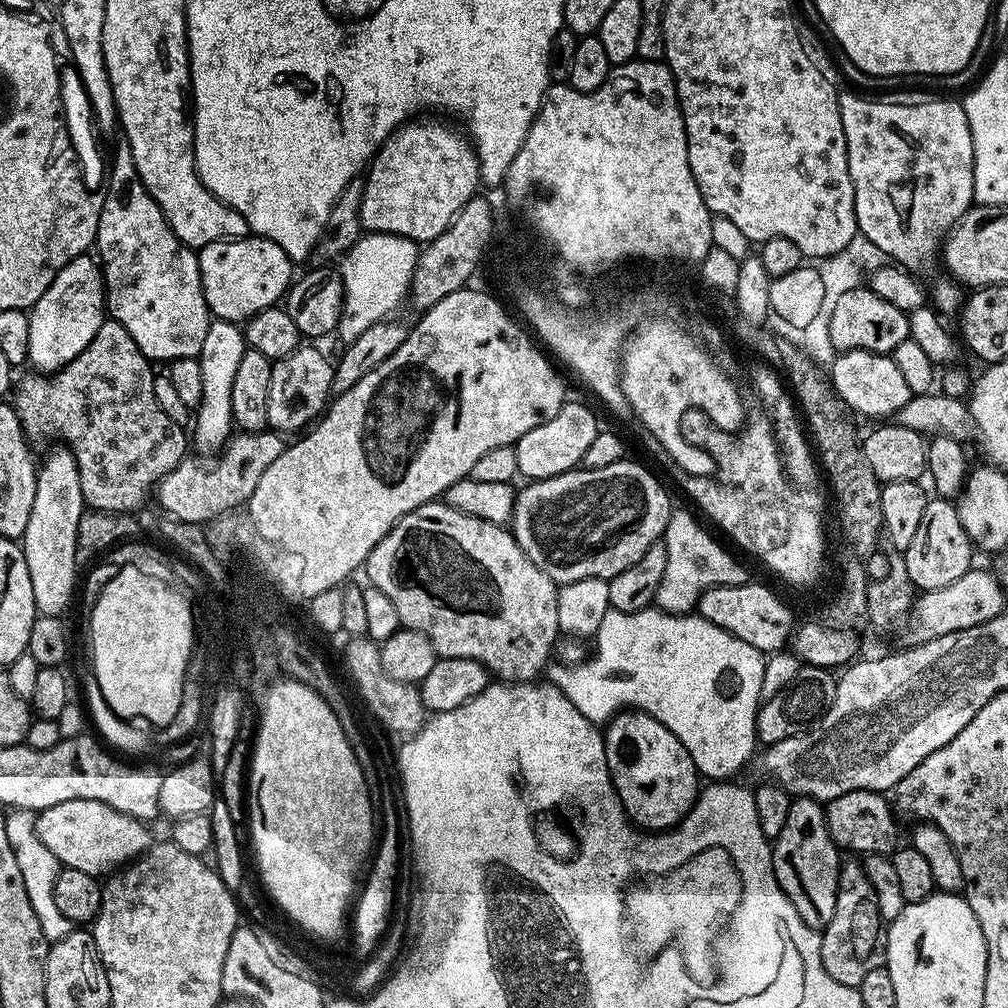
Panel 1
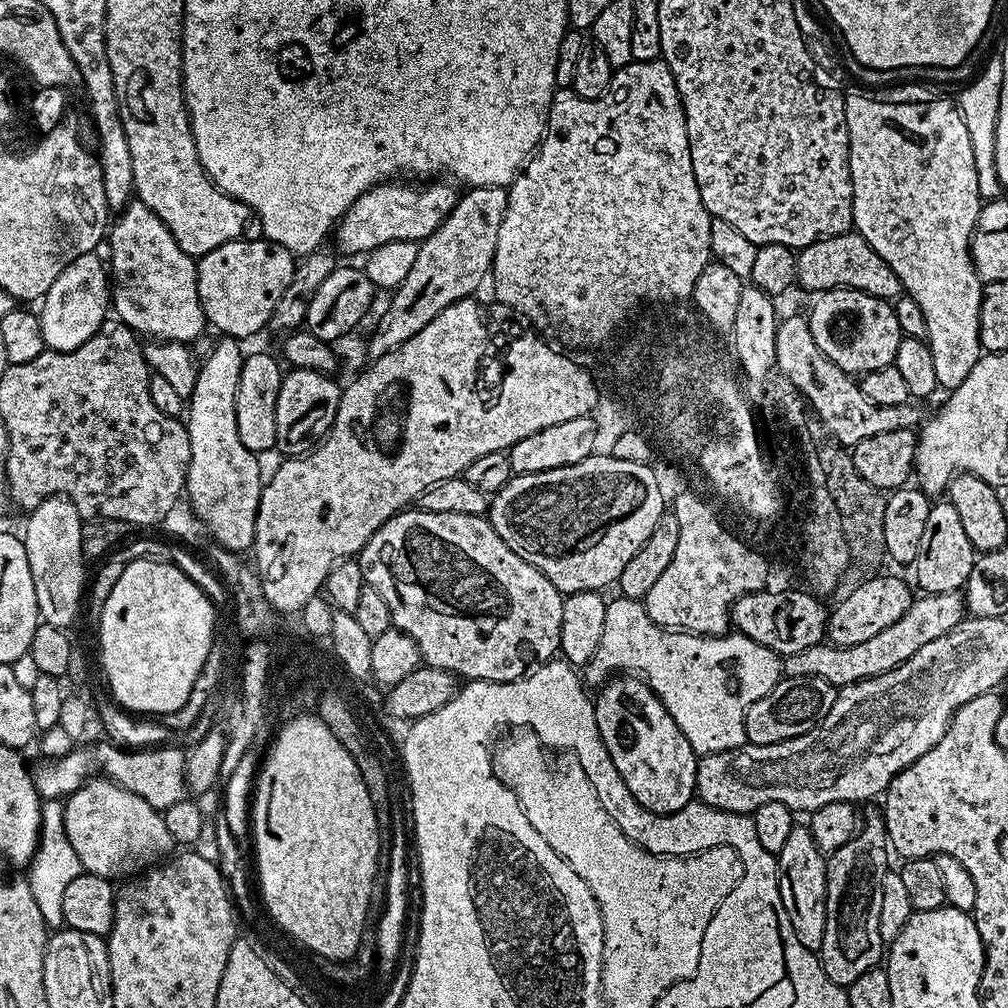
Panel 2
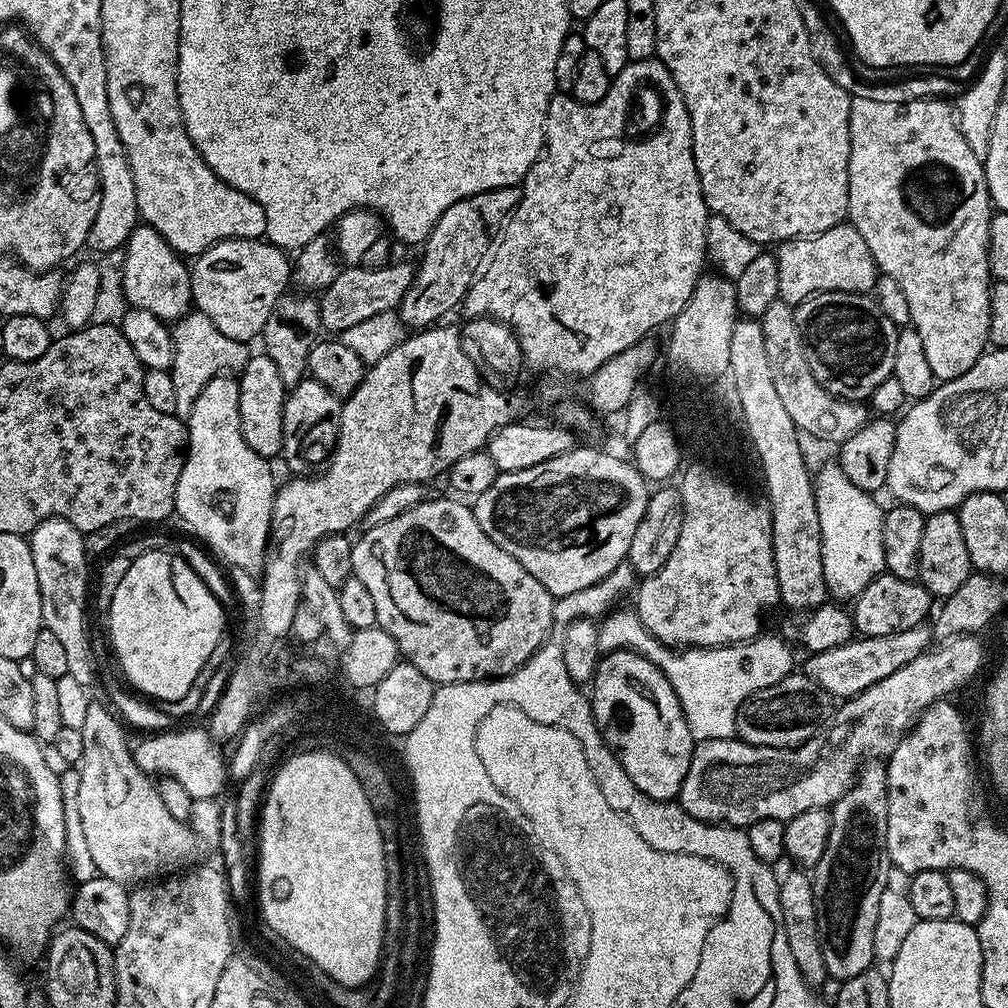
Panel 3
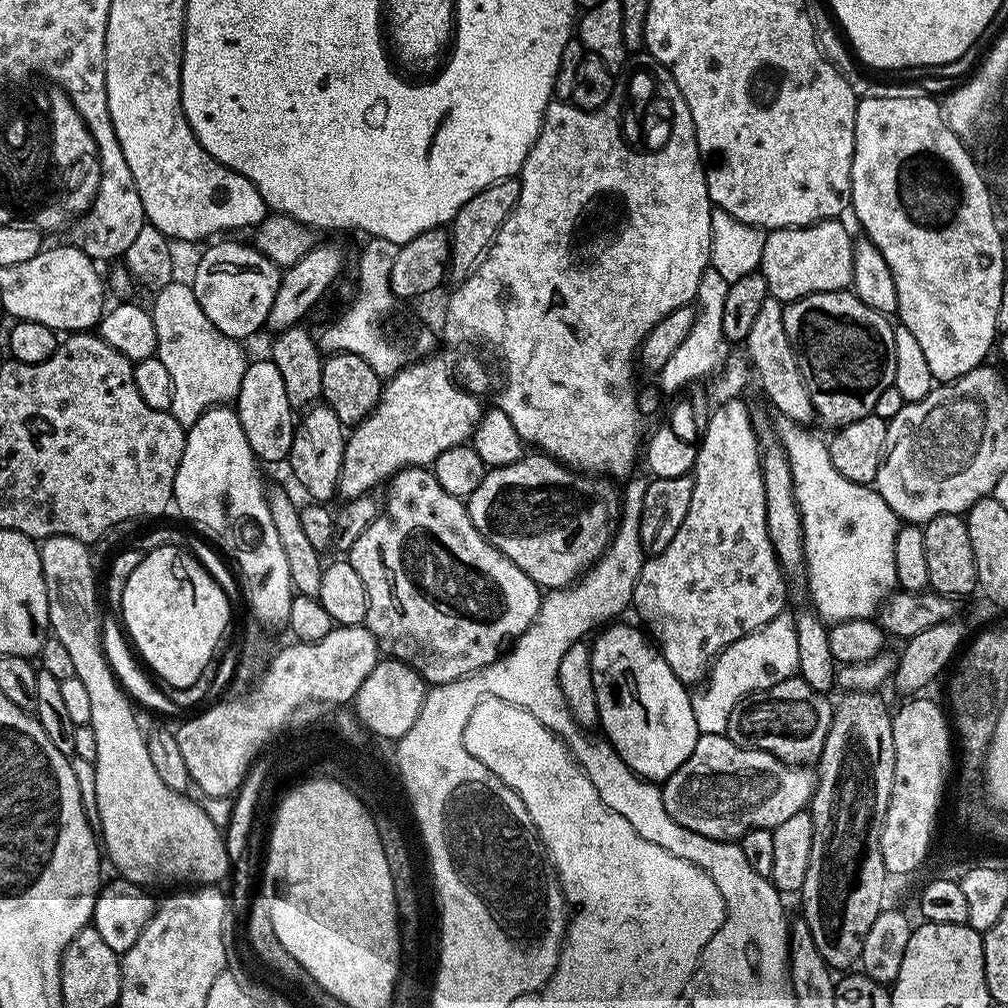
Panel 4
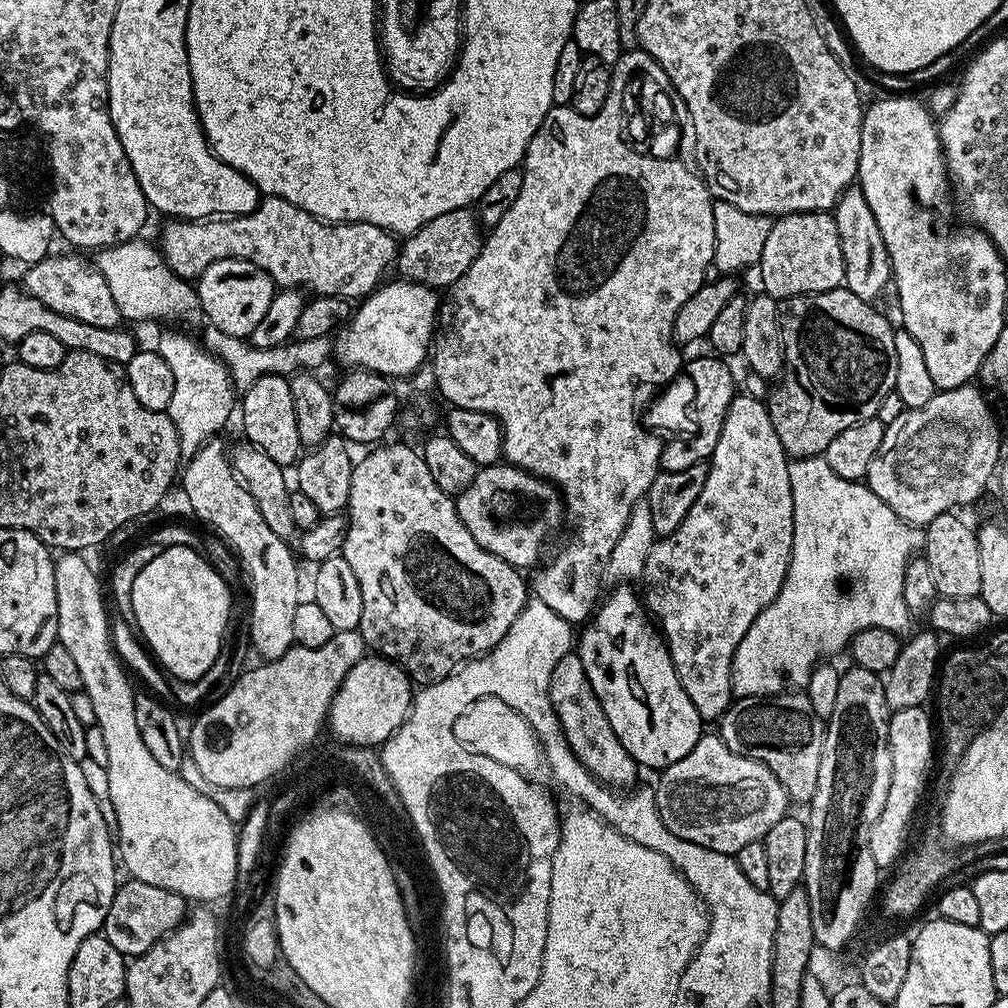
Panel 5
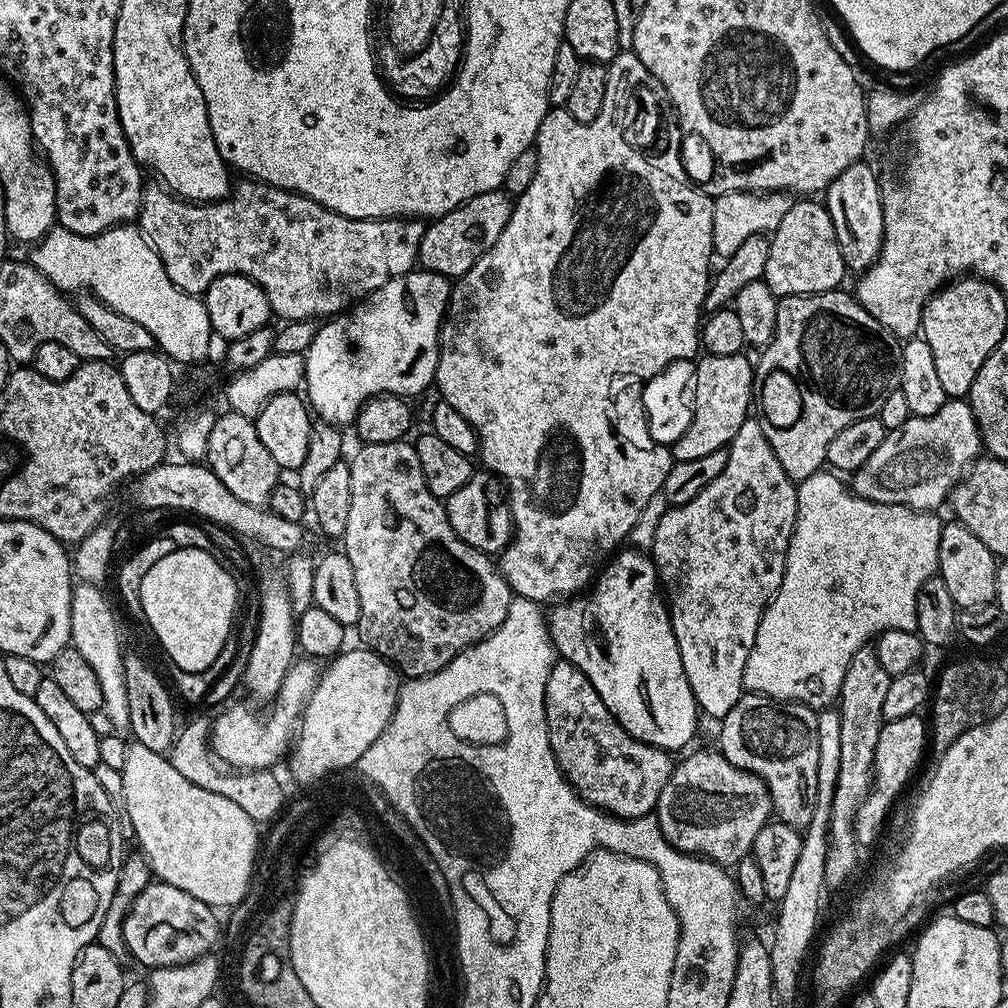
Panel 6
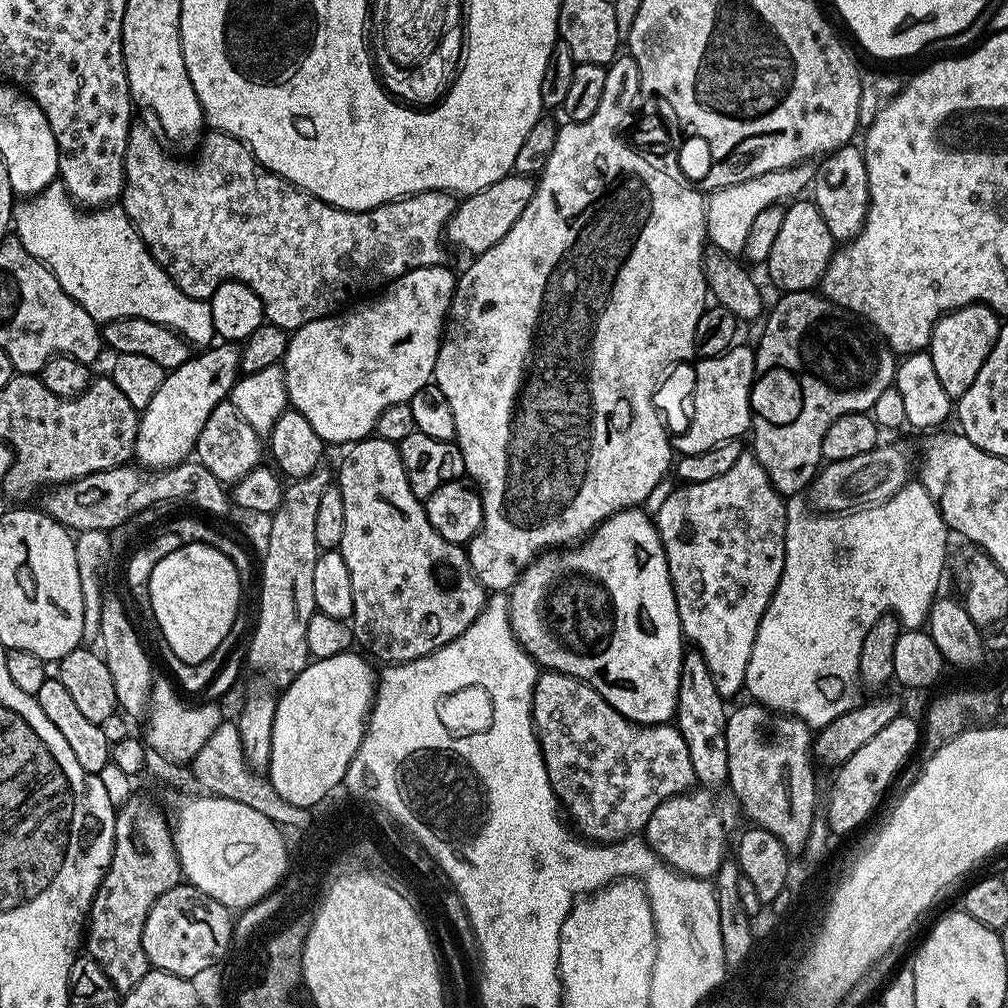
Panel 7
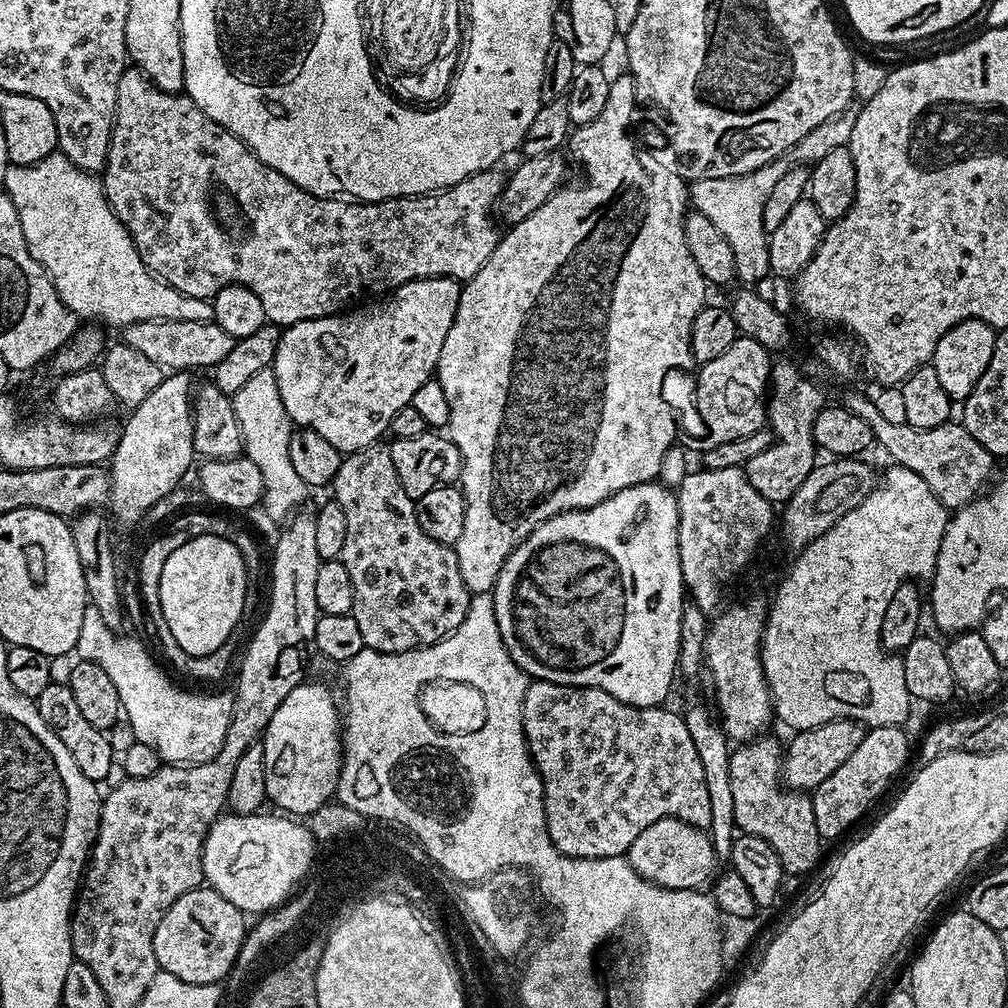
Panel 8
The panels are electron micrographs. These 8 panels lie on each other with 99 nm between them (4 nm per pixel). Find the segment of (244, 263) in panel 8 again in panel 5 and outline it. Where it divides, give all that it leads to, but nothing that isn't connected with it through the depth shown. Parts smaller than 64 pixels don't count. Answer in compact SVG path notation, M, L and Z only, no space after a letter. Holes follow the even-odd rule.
M264 196L260 205L245 216L206 220L172 218L165 224L168 225L160 232L159 251L175 276L189 282L195 281L214 262L238 258L254 262L277 289L295 288L316 296L343 296L352 302L367 296L385 279L384 271L395 265L398 255L397 237L385 228L319 220L294 206L294 202L277 196Z

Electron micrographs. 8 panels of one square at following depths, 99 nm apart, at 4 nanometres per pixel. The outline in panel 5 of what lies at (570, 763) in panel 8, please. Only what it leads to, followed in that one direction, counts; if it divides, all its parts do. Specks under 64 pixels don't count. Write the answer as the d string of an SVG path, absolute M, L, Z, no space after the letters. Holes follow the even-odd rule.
M566 655L558 666L554 666L554 674L550 678L550 698L566 734L566 742L570 742L570 750L578 762L582 762L596 780L620 790L631 789L637 783L636 759L628 753L626 746L622 746L622 742L618 742L618 734L614 734L614 726L610 726L606 710L602 710L602 702L598 702L596 691L590 686L590 678L586 678L586 666L582 666L580 655Z

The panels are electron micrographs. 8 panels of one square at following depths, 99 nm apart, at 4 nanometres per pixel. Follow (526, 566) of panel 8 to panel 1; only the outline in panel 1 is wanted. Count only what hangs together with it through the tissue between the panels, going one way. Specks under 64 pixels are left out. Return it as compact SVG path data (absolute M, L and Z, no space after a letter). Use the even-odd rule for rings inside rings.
M639 710L617 712L608 721L602 735L606 762L612 775L612 785L616 788L618 798L633 824L649 832L662 832L680 824L682 818L686 818L686 814L691 810L698 795L696 763L690 758L686 746L682 746L682 742L678 742L678 738L674 738L674 734L670 734L670 730L662 726L662 722Z

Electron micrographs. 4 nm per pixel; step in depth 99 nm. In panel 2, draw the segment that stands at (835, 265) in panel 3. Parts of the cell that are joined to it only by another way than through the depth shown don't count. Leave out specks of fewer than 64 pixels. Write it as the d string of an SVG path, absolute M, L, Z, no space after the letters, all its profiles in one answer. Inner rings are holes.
M849 230L814 242L796 252L796 284L811 294L827 292L830 288L853 288L880 300L895 301L901 295L900 279L860 233Z

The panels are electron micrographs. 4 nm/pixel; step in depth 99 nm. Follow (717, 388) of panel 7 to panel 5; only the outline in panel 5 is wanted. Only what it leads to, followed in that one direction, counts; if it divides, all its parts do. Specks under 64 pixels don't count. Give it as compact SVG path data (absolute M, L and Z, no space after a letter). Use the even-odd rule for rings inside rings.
M715 354L707 355L696 356L686 364L686 375L693 380L696 387L694 413L697 430L687 439L672 438L665 443L660 455L660 466L663 471L686 470L686 466L705 463L711 457L714 446L718 442L718 434L722 434L722 422L730 410L730 402L738 395L736 380L732 377L731 370L724 365L727 363Z

